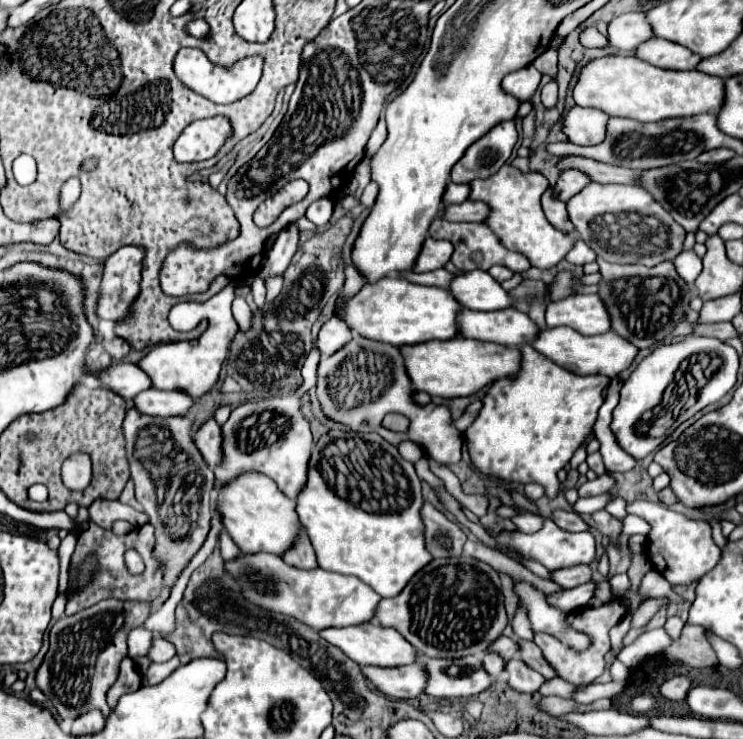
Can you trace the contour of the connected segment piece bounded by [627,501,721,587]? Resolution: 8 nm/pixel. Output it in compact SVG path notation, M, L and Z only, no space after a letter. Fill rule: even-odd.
M635 501L627 505L627 513L635 513L649 521L651 533L647 541L647 555L649 561L663 577L673 585L685 585L697 581L707 571L711 571L719 561L721 549L715 545L711 537L711 525L705 521L691 521L685 515L665 507L663 503L649 503L649 501Z

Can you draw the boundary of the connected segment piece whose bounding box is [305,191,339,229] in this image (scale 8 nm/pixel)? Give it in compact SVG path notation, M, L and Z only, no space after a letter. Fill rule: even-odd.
M335 191L329 199L325 197L325 199L321 199L321 201L311 203L311 207L307 209L305 217L307 217L313 225L317 225L317 227L321 227L321 229L323 229L323 227L329 223L329 219L331 219L333 203L335 203L337 195L339 195L339 191Z

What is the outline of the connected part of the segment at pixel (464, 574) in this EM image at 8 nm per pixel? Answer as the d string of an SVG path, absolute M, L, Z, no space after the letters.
M467 555L447 557L447 559L433 559L427 567L423 567L409 585L391 599L381 599L377 607L375 619L383 627L397 629L419 653L431 659L455 659L467 655L485 655L489 645L503 635L503 629L509 625L509 617L503 605L501 581L499 573L491 569L487 563L477 561Z

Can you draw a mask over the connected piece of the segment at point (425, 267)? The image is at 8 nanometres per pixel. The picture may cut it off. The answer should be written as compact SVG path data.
M427 237L425 243L423 243L423 249L421 249L419 257L417 257L415 271L425 273L425 271L441 269L451 259L451 255L453 255L453 245L451 243Z

